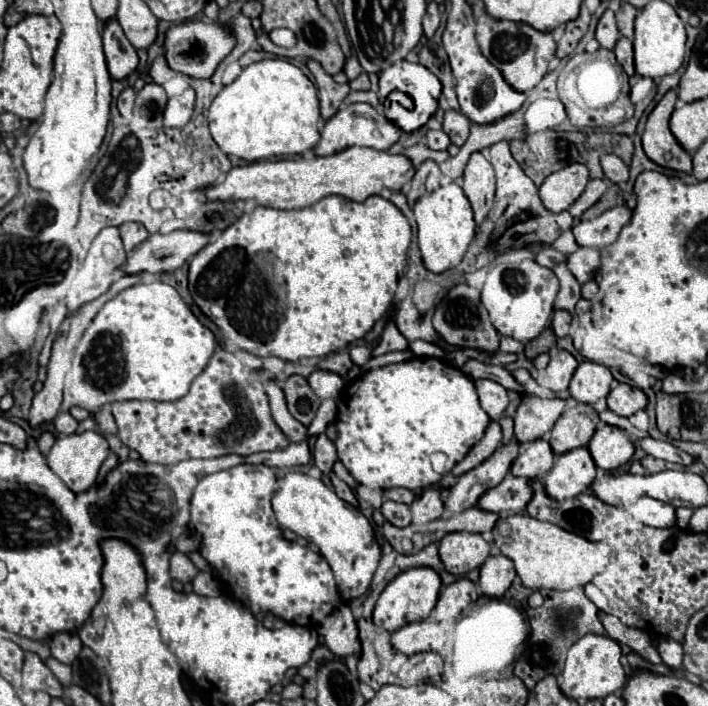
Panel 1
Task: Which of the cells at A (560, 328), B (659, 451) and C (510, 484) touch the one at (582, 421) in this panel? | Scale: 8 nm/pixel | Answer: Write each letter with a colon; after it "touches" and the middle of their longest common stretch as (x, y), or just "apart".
A: apart
B: apart
C: apart

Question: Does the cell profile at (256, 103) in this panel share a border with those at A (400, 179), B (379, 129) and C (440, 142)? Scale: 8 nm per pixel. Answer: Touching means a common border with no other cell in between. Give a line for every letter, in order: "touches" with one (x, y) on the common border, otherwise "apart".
A: touches (276, 158)
B: touches (319, 138)
C: apart

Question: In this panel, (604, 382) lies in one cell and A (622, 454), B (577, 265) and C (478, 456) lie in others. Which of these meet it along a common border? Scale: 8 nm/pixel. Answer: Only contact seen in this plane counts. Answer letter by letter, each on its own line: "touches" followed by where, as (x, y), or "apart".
A: apart
B: apart
C: apart

